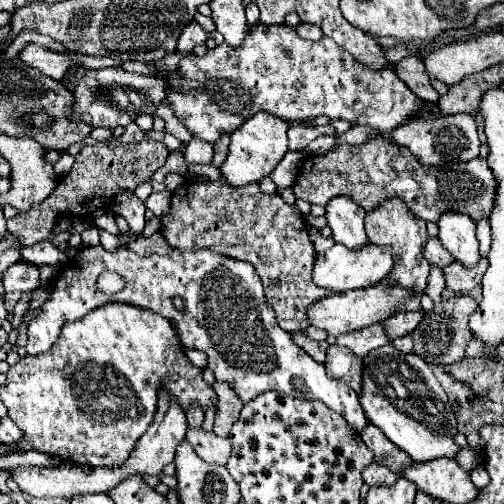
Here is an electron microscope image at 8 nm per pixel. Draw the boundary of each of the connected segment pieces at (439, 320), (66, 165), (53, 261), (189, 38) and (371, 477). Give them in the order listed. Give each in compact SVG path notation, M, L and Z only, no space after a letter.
M452 295L442 297L438 303L434 303L432 317L422 317L418 329L414 331L414 353L420 355L426 363L436 365L448 365L454 361L464 359L468 341L472 339L472 331L468 329L468 317L478 307L478 301L470 295Z
M62 153L60 161L58 161L58 163L54 163L56 173L58 173L60 177L64 177L64 175L72 169L72 163L74 163L74 157L72 157L72 155L68 155L68 153Z
M40 241L36 245L30 247L22 247L22 259L36 263L36 265L58 265L64 257L60 253L60 249L50 243L50 241Z
M190 21L184 27L184 33L178 37L178 49L180 51L192 51L194 45L204 43L208 39L208 35L204 33L204 29L198 25L198 21Z
M372 461L364 471L362 477L368 485L394 485L396 483L396 473L392 473L392 469L384 469L384 465L376 465L376 461Z

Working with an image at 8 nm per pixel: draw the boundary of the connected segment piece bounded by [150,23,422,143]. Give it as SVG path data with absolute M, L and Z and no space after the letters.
M248 25L248 37L244 37L240 47L222 43L214 49L208 49L208 53L202 57L174 51L170 57L164 57L164 61L150 61L150 65L154 67L154 77L162 77L172 85L166 105L174 111L178 121L190 131L192 137L210 143L216 143L222 135L230 135L258 111L268 111L280 119L290 121L306 121L318 115L326 115L330 119L344 119L352 125L368 125L380 133L390 133L394 127L402 125L408 121L408 117L422 109L422 103L390 67L382 71L364 69L330 37L322 37L320 41L306 41L300 39L288 25Z

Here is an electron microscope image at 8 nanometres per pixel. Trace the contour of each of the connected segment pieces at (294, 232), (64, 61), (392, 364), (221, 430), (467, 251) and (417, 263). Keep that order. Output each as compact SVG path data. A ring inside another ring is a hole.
M186 179L172 193L172 207L162 219L160 233L176 249L200 249L208 247L226 257L248 261L256 267L268 305L276 311L278 325L292 331L304 331L308 327L308 317L304 309L312 301L320 301L328 291L312 285L312 269L316 263L316 249L308 239L306 223L296 205L284 203L284 199L274 193L266 195L260 191L258 183L232 189L228 181L196 181Z
M28 43L20 53L18 57L26 63L26 65L32 65L34 69L40 69L44 75L56 79L56 81L62 81L66 79L68 71L72 67L78 67L80 63L76 63L74 59L70 57L64 57L64 55L58 55L42 45L36 45L36 43Z
M392 343L370 351L364 357L360 405L368 421L380 427L382 433L414 461L456 457L454 411L432 369L414 353L402 353Z
M214 383L214 391L218 395L218 409L216 409L216 419L214 419L214 429L212 431L216 435L226 437L244 405L240 403L238 397L234 397L234 393L228 393L232 389L224 383Z
M444 213L438 221L438 229L438 239L454 255L456 261L464 263L466 267L476 265L480 259L476 223L472 223L466 213Z
M394 197L390 201L382 201L376 209L368 211L364 225L366 225L368 239L372 243L392 247L394 269L390 271L390 283L410 287L416 293L424 291L426 279L428 279L428 273L430 273L430 265L424 259L424 245L428 241L426 221L420 221L420 217L412 217L412 213L408 213L408 205L404 205L404 201L400 201L400 197L398 199Z

